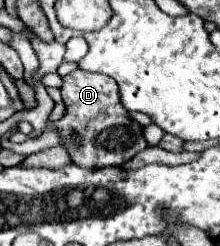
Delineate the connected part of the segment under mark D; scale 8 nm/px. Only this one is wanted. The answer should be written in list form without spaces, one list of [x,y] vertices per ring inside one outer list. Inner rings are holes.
[[[76,69],[62,79],[62,99],[66,105],[64,119],[56,121],[52,127],[64,135],[64,145],[74,159],[76,165],[84,169],[98,169],[110,165],[124,165],[136,153],[148,147],[144,139],[144,127],[138,121],[132,121],[128,111],[120,101],[118,85],[112,77],[100,73],[88,73],[84,69]],[[72,133],[82,137],[82,145],[78,149],[72,147]]]

